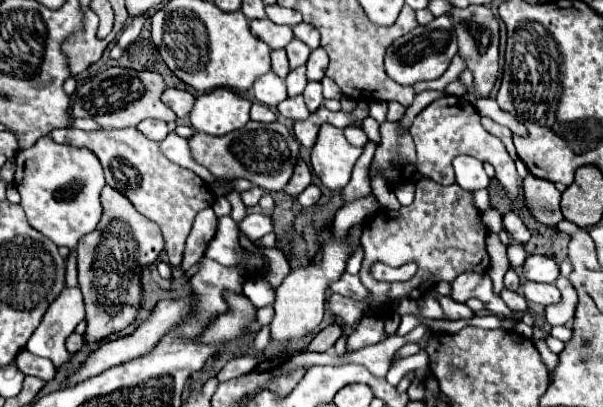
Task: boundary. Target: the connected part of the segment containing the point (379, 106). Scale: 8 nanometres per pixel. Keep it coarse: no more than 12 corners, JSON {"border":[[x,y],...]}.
{"border":[[371,101],[369,115],[380,124],[386,121],[388,103]]}

